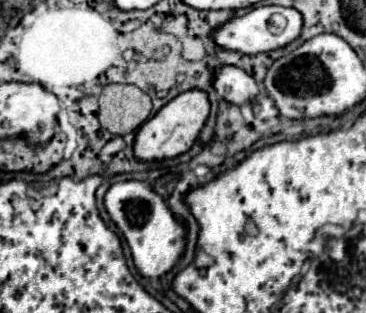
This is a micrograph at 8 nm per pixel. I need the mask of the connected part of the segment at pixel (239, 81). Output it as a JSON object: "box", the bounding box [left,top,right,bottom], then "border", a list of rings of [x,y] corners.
{"box":[212,64,258,106],"border":[[[228,64],[212,72],[212,86],[222,100],[238,104],[238,106],[246,106],[254,102],[258,94],[258,86],[254,78],[248,76],[242,68],[228,66]]]}

